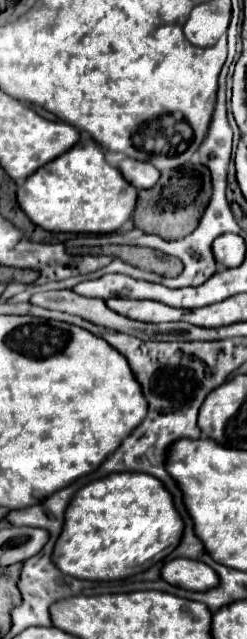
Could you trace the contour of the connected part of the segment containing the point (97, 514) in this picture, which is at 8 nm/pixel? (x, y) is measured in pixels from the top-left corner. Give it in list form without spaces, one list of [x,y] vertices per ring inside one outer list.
[[[114,472],[100,480],[88,482],[84,488],[76,492],[66,510],[64,530],[58,538],[52,560],[64,574],[80,580],[120,580],[146,572],[154,564],[162,562],[170,552],[174,552],[180,546],[182,532],[184,522],[174,506],[172,494],[158,478],[140,472]]]

